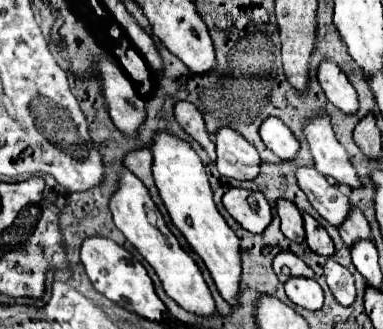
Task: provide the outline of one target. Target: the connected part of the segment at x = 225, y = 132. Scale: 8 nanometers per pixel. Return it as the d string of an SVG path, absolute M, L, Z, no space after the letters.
M219 128L215 132L217 168L223 176L235 180L253 180L259 174L261 158L253 144L249 144L237 130Z

